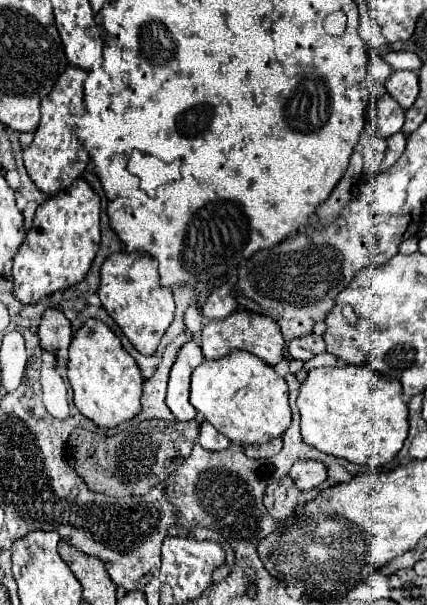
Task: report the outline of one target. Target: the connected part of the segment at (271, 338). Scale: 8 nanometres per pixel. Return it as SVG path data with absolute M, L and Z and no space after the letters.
M239 309L225 319L209 319L205 321L201 331L201 349L207 359L217 359L227 355L233 349L243 349L261 357L269 365L277 365L283 357L283 347L285 347L285 339L283 339L279 323L265 315L251 313L245 309Z

